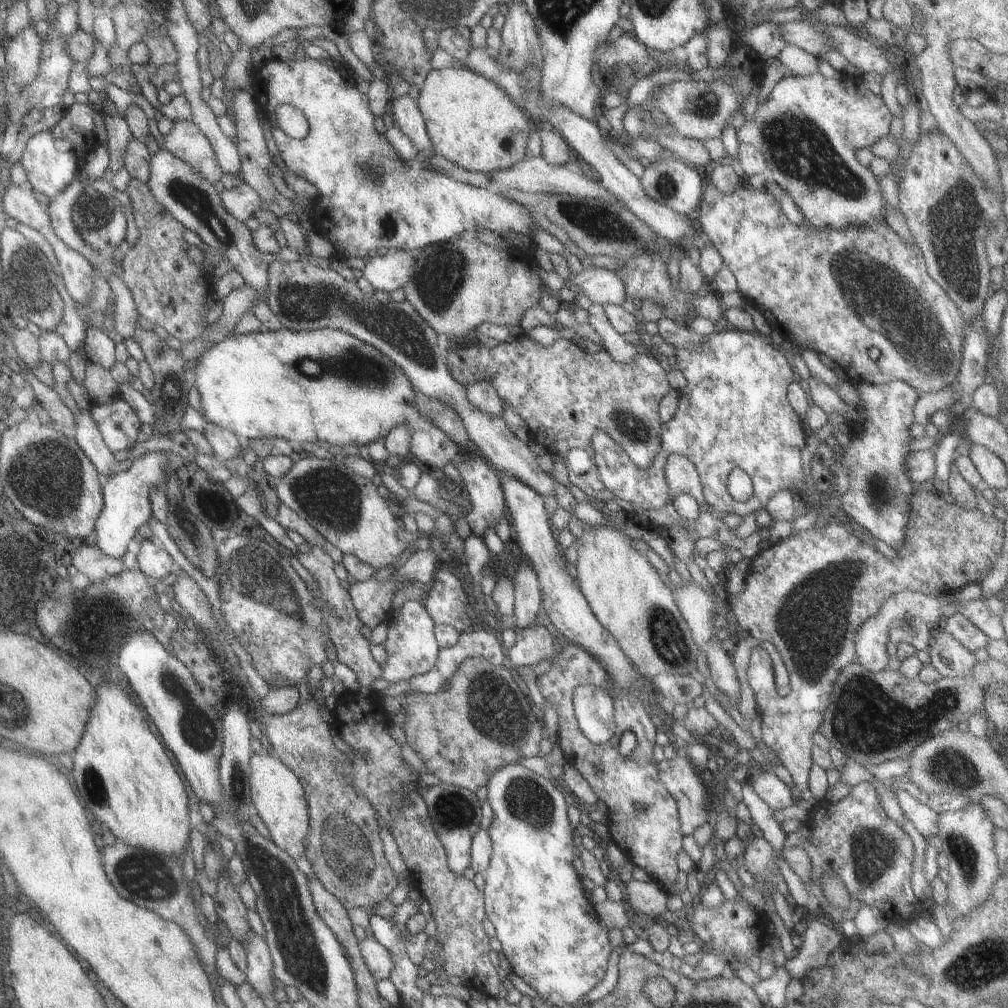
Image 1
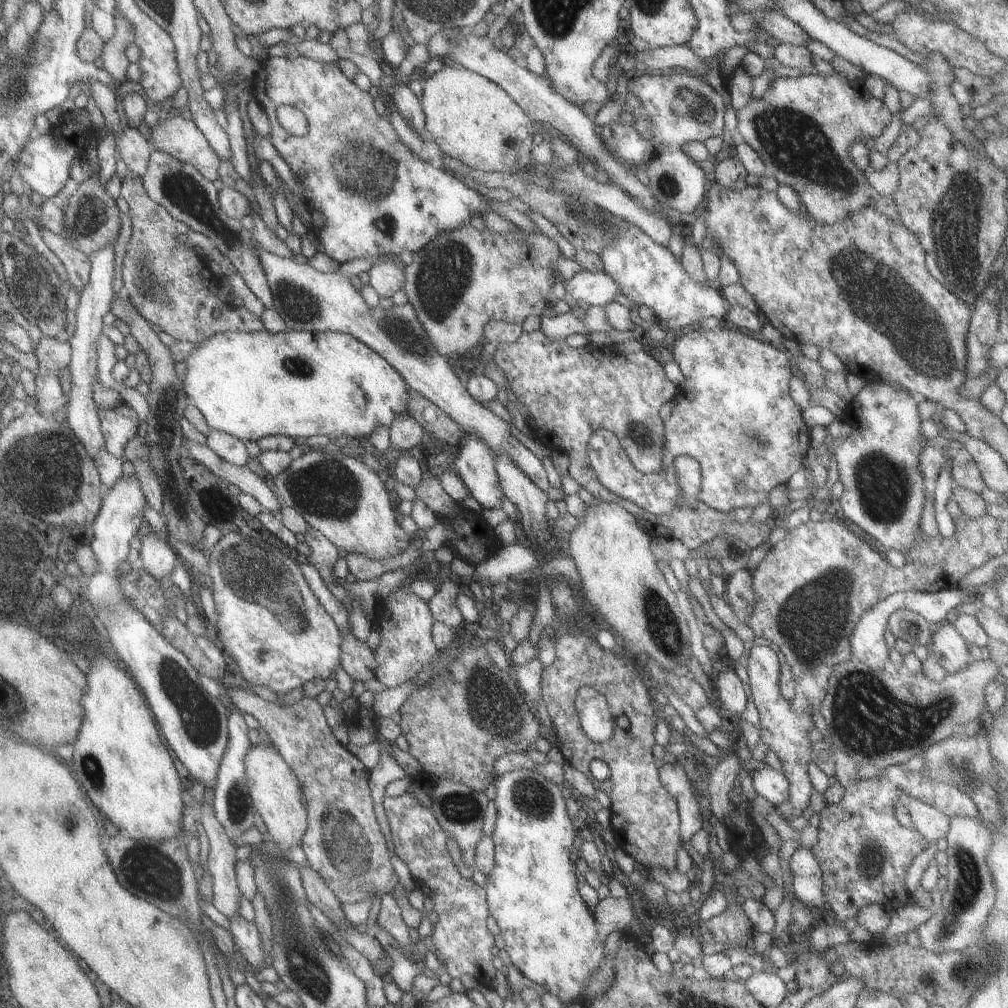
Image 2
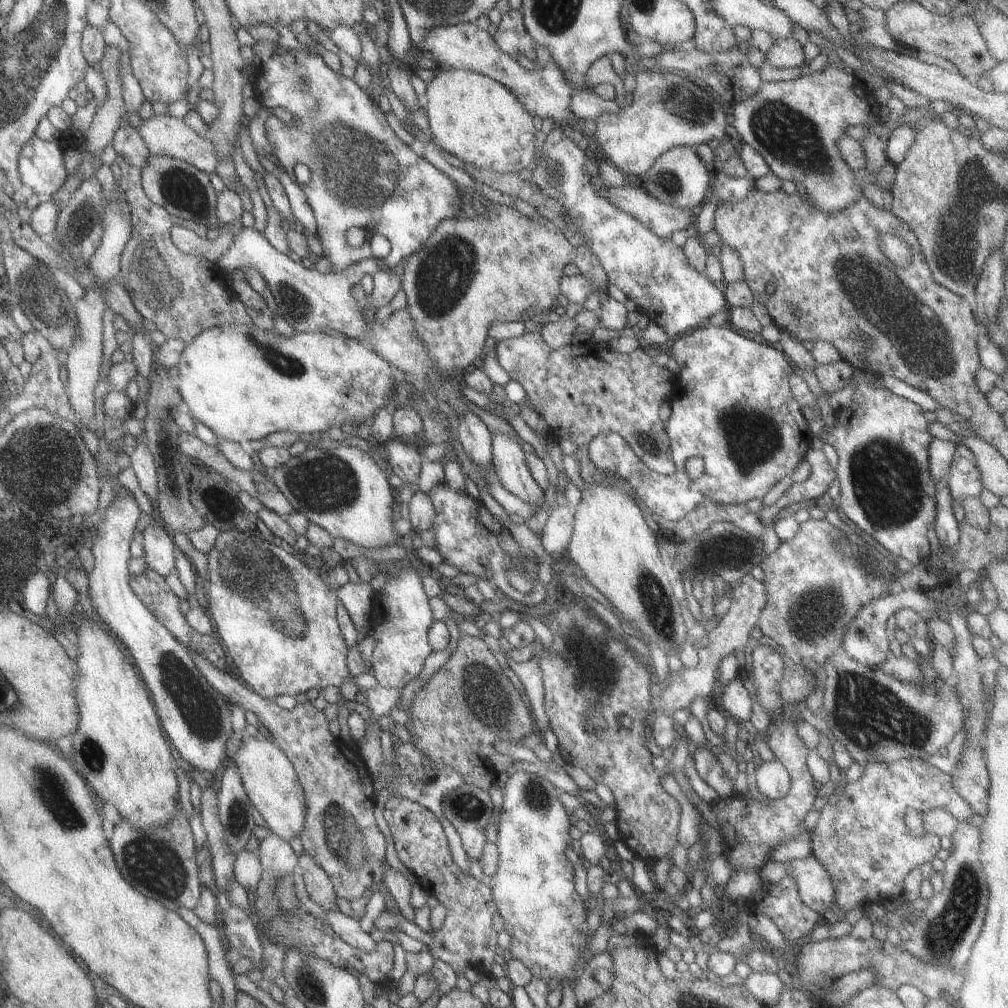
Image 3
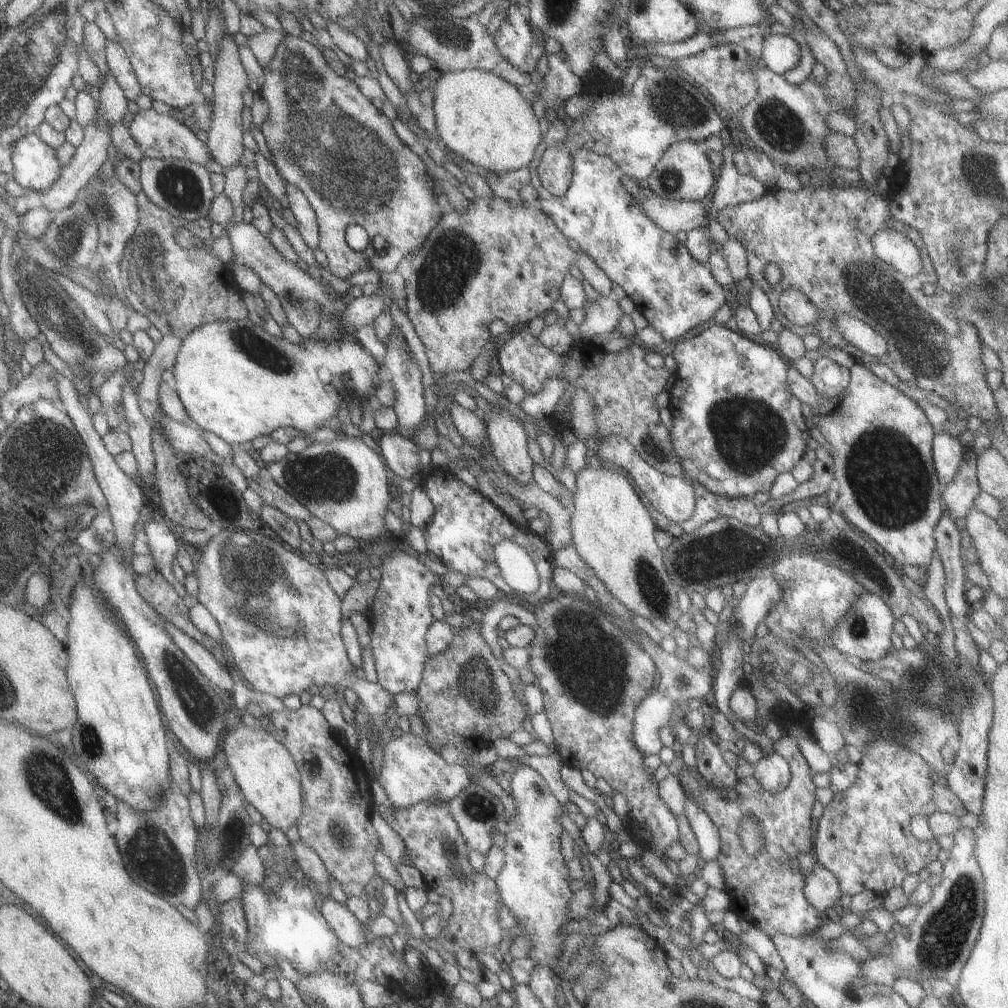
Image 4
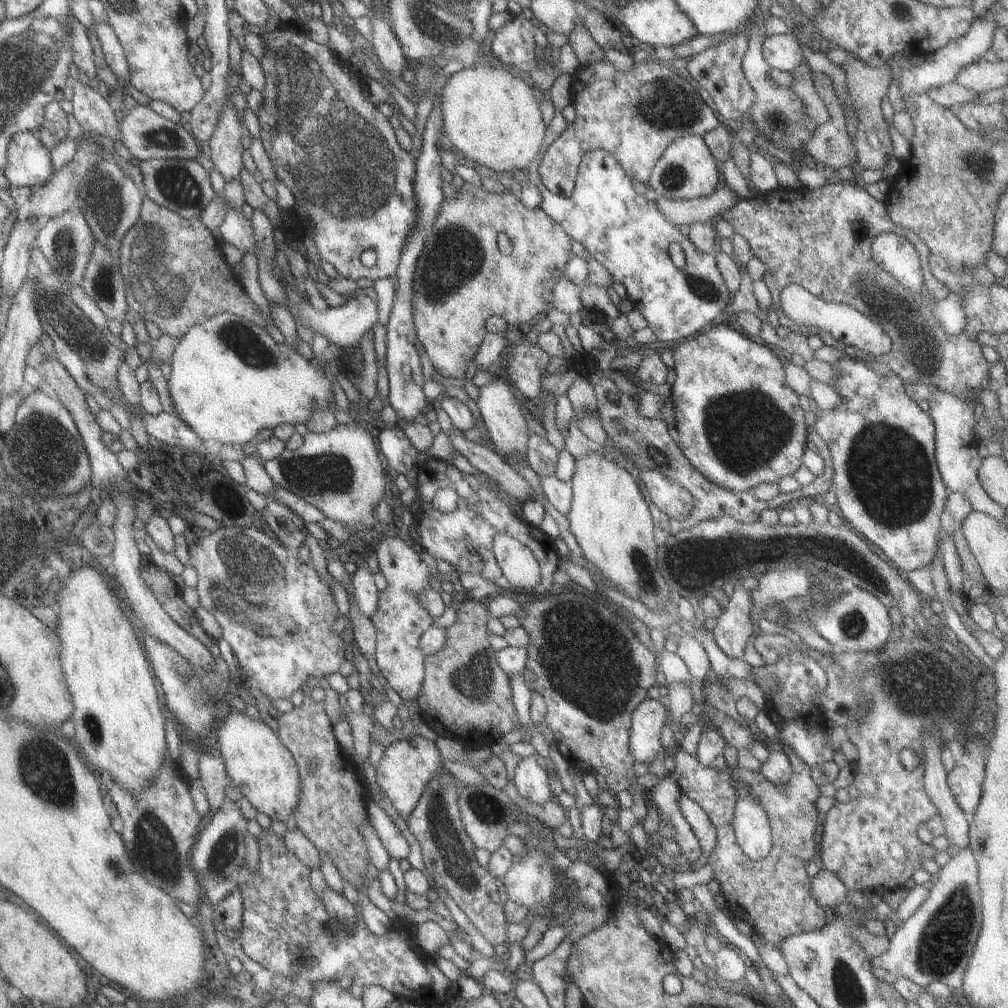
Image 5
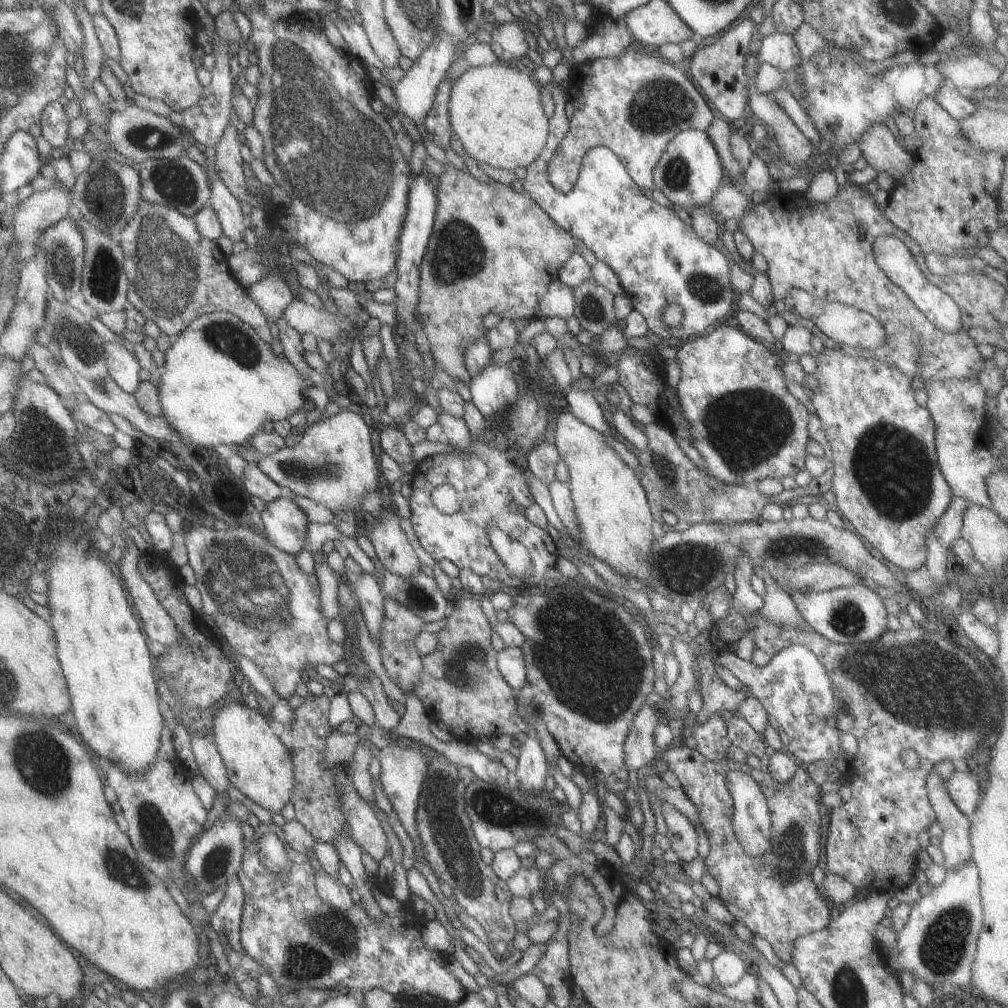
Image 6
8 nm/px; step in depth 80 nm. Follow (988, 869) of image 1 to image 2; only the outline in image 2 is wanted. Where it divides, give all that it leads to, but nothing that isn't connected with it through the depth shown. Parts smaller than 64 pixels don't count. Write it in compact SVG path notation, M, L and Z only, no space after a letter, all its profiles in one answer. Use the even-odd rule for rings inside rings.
M949 817L949 830L944 836L947 842L944 851L947 855L947 864L945 864L947 884L940 894L941 907L932 907L929 919L914 929L921 942L920 948L925 952L933 952L933 954L961 952L979 938L984 926L985 914L989 912L995 895L993 880L983 862L983 856L989 850L989 842L991 842L989 828L988 824L977 817Z

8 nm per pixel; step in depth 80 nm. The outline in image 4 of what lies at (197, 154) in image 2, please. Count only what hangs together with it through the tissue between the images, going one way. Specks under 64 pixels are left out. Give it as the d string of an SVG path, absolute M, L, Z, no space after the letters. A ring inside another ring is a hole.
M138 110L135 114L125 120L129 135L133 138L137 149L142 153L142 157L153 159L180 159L199 164L205 167L205 164L212 160L207 152L207 146L198 140L195 134L186 128L183 123L176 121L173 117L164 116L149 110Z

